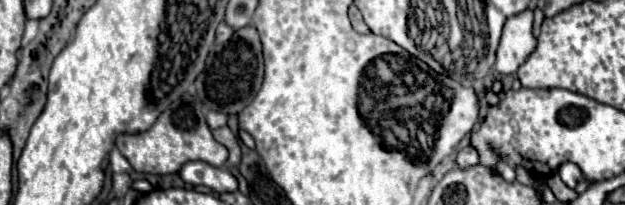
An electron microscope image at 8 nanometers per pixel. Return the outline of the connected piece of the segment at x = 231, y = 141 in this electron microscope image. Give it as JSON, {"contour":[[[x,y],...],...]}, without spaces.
{"contour":[[[228,126],[218,128],[218,130],[214,130],[212,134],[214,134],[214,138],[216,138],[220,144],[224,144],[224,146],[228,148],[228,152],[230,152],[228,162],[234,164],[234,166],[238,166],[238,164],[240,164],[240,146],[238,146],[236,136],[230,132],[230,128],[228,128]]]}

